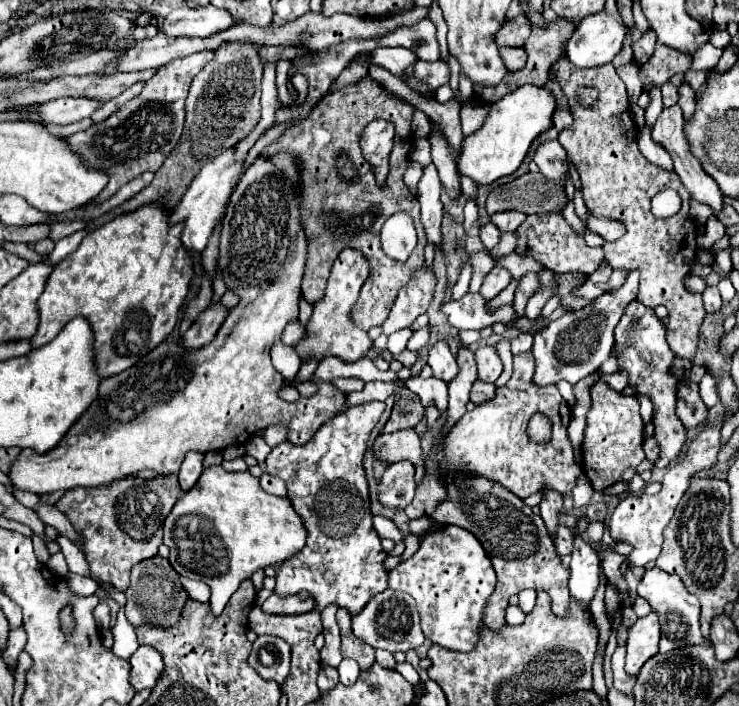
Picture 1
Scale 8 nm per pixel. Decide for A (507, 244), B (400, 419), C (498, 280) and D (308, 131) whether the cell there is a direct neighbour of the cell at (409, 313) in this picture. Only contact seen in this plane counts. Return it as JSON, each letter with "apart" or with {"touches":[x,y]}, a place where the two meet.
{"A":"apart","B":"apart","C":"apart","D":{"touches":[398,292]}}

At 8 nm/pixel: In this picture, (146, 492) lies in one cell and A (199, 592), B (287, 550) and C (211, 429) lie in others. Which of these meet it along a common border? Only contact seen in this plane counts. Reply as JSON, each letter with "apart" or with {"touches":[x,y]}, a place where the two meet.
{"A":"apart","B":{"touches":[164,520]},"C":{"touches":[97,485]}}

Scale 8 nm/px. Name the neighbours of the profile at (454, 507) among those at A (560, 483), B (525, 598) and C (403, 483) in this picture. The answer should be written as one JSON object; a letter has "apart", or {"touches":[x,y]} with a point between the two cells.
{"A":{"touches":[477,474]},"B":{"touches":[527,588]},"C":"apart"}

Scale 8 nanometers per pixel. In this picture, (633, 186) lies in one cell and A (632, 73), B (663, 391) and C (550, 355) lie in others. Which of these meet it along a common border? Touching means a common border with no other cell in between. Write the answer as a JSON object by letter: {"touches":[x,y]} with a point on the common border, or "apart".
{"A":{"touches":[624,85]},"B":{"touches":[666,339]},"C":{"touches":[639,280]}}

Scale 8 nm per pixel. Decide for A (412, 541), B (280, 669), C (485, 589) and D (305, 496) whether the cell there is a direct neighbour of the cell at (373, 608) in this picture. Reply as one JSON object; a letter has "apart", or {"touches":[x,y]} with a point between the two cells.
{"A":"apart","B":"apart","C":{"touches":[416,607]},"D":{"touches":[368,601]}}

